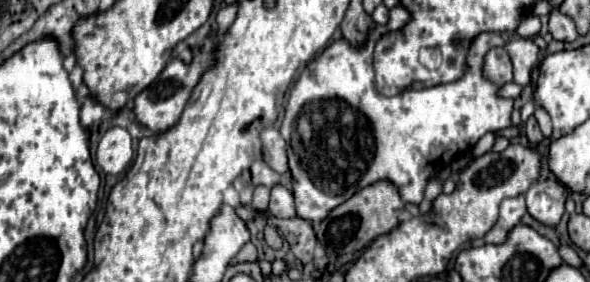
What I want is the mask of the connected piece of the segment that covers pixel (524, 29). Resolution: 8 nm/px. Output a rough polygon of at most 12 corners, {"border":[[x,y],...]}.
{"border":[[527,16],[519,24],[521,38],[535,38],[541,28],[537,16]]}

